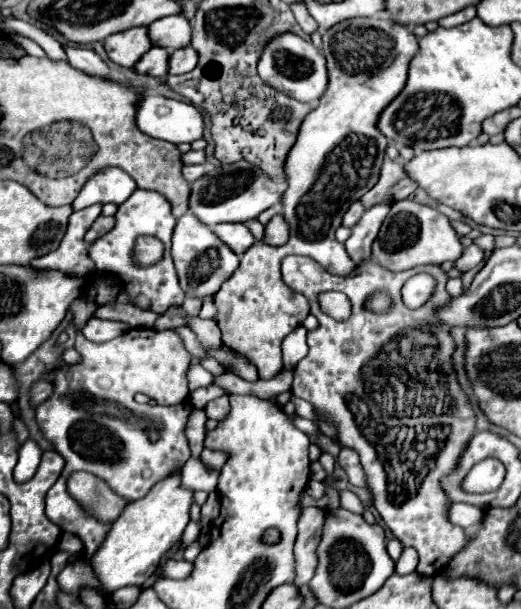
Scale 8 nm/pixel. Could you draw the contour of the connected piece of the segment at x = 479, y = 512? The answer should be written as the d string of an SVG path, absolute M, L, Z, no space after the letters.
M452 503L450 511L450 521L468 529L472 525L480 525L484 521L484 509L478 505L470 505L470 503Z

